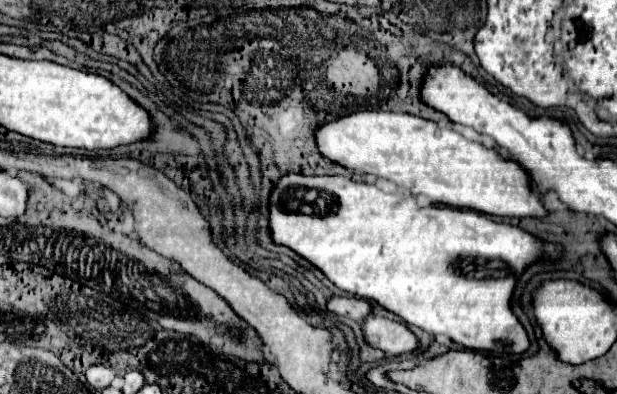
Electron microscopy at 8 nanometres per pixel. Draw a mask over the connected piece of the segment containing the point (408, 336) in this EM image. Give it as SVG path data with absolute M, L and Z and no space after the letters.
M370 315L366 321L362 321L362 329L372 347L378 347L392 357L414 353L420 347L418 337L404 323L386 317Z

